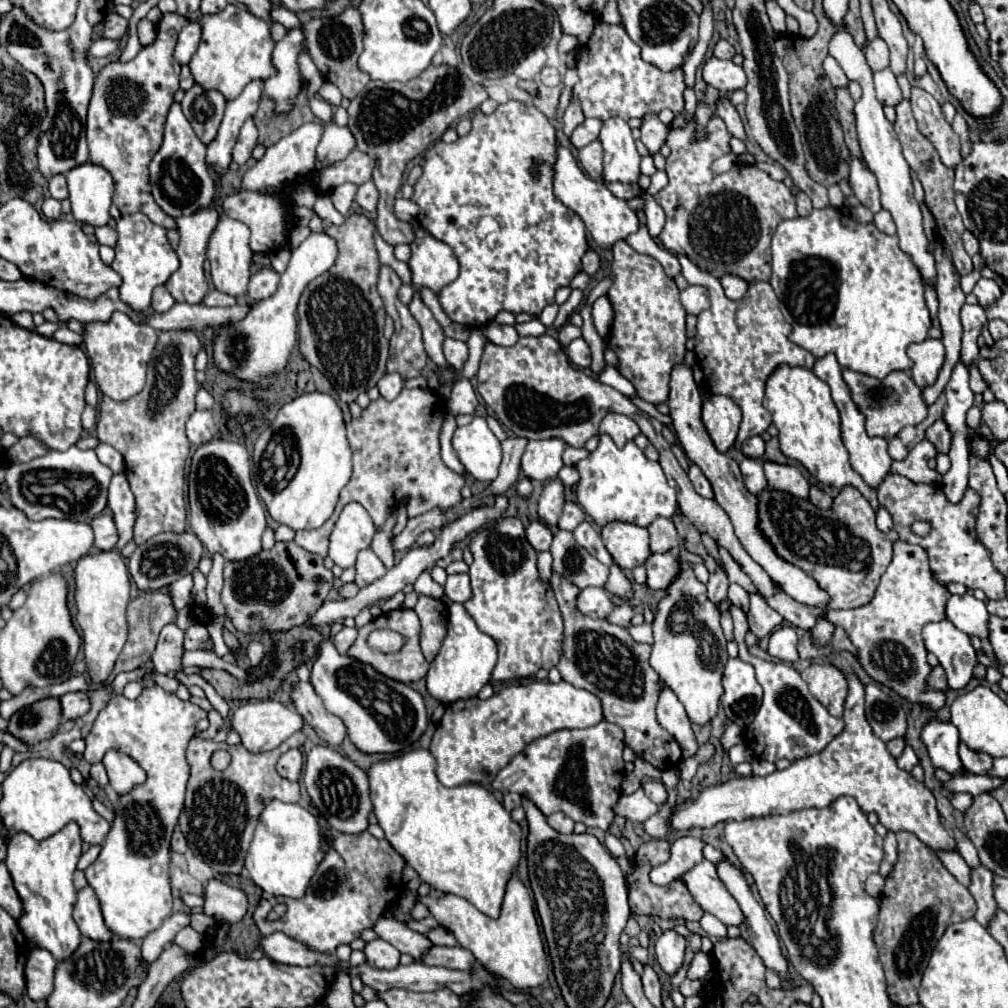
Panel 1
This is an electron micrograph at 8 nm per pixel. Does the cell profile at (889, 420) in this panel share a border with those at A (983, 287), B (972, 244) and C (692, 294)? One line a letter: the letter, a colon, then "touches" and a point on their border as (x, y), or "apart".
A: apart
B: apart
C: apart

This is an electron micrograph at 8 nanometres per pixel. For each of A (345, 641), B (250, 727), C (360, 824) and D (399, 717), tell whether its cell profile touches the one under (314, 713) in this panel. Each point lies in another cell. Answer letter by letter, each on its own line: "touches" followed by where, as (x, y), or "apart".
A: apart
B: touches (300, 715)
C: touches (328, 744)
D: touches (327, 708)

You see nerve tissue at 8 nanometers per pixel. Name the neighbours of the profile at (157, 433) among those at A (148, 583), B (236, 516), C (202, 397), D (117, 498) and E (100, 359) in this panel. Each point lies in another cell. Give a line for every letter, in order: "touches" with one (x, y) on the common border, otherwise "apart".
A: touches (161, 533)
B: touches (189, 459)
C: touches (195, 397)
D: touches (135, 504)
E: touches (145, 378)

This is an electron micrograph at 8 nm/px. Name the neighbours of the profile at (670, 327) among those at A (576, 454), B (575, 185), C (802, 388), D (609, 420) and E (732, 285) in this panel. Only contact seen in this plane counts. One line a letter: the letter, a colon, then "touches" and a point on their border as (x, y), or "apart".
A: apart
B: touches (618, 241)
C: apart
D: apart
E: apart

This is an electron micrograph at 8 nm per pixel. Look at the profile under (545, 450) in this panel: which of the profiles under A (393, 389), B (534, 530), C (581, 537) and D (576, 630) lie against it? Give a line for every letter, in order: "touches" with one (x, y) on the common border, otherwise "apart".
A: apart
B: apart
C: apart
D: apart

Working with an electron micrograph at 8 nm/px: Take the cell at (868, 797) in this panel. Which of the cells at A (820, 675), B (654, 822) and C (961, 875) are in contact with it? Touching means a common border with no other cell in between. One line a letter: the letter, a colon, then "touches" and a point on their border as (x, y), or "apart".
A: touches (846, 690)
B: touches (670, 817)
C: touches (947, 851)

